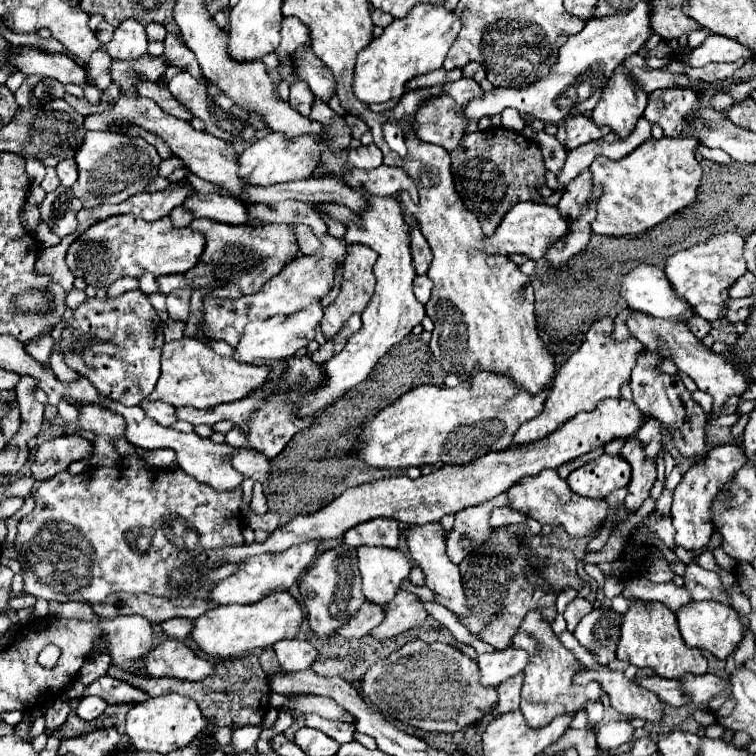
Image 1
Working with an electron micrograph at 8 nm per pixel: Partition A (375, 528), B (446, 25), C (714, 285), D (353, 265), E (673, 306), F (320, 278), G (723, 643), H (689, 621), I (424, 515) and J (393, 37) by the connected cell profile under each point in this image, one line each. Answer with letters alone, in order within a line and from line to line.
A
B J
C
D
E
F
G H
I

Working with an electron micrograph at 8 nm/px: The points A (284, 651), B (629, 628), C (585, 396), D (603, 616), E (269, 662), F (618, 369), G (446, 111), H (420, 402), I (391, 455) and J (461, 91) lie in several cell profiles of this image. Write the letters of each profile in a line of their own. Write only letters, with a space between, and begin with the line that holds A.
A
B
C F
D
E
G
H I
J

